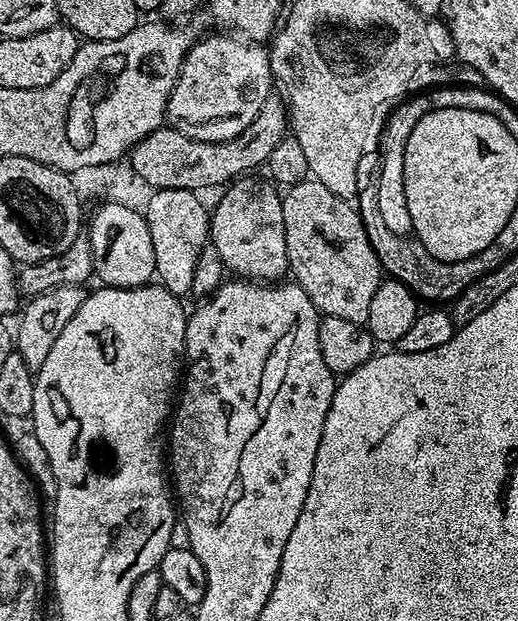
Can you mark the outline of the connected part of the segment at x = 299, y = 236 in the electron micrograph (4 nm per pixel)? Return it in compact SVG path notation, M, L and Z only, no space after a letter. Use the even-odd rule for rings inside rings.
M304 180L286 187L283 199L285 248L290 277L313 300L323 316L341 316L364 325L373 292L384 281L385 271L363 227L363 218L348 199L339 198L325 184Z

